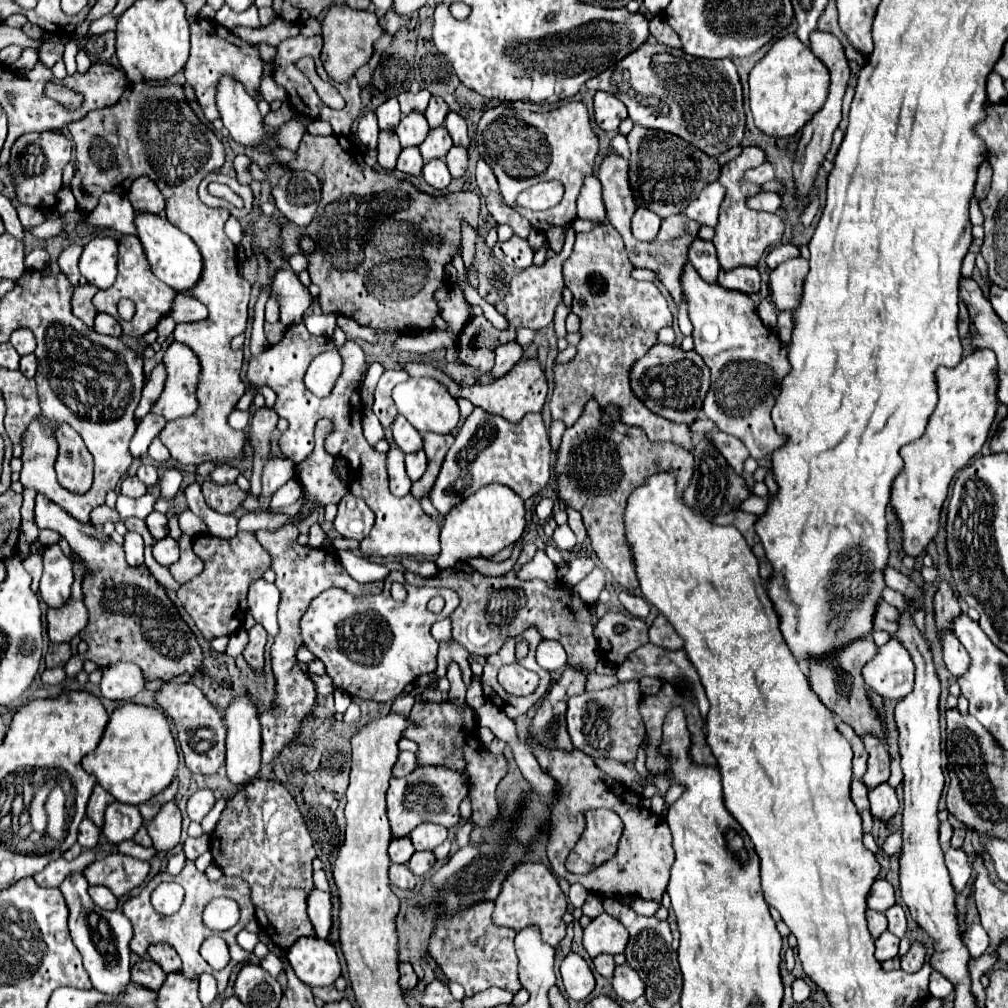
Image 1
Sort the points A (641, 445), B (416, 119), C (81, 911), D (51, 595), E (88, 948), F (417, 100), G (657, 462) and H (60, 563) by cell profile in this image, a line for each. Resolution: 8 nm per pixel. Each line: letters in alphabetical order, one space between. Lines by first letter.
A G
B
C E
D H
F

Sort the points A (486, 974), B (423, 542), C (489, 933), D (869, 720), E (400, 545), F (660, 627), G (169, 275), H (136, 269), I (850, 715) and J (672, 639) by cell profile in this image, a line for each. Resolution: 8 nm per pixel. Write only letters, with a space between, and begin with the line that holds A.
A C
B E
D I
F J
G
H

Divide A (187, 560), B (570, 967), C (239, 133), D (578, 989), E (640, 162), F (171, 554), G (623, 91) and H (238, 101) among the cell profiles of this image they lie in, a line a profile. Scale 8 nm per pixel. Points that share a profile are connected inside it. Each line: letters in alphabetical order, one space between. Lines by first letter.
A
B D
C H
E
F
G

